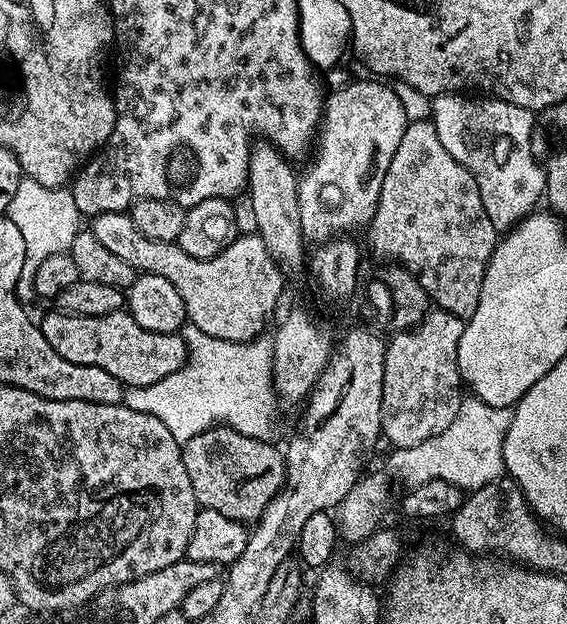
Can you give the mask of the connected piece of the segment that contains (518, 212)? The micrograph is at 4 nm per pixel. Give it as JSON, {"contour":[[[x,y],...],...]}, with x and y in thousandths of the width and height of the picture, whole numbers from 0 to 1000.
{"contour":[[[817,147],[776,151],[765,159],[758,188],[771,205],[771,218],[778,218],[778,231],[817,264],[841,288],[848,308],[848,327],[855,327],[855,346],[869,357],[875,372],[894,372],[915,361],[959,316],[965,303],[963,271],[944,255],[937,242],[937,220],[944,215],[945,184],[912,167],[898,167],[871,154],[838,154],[822,157]]]}

